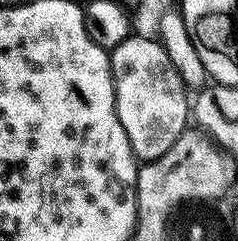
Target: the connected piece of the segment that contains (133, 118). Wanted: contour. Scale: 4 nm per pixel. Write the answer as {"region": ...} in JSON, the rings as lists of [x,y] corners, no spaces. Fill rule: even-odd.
{"region":[[[133,33],[121,41],[121,45],[110,48],[109,54],[115,82],[115,112],[129,137],[136,160],[161,157],[188,130],[188,88],[184,87],[177,69],[173,69],[173,61],[169,61],[169,53],[165,53],[158,38],[146,39]]]}

